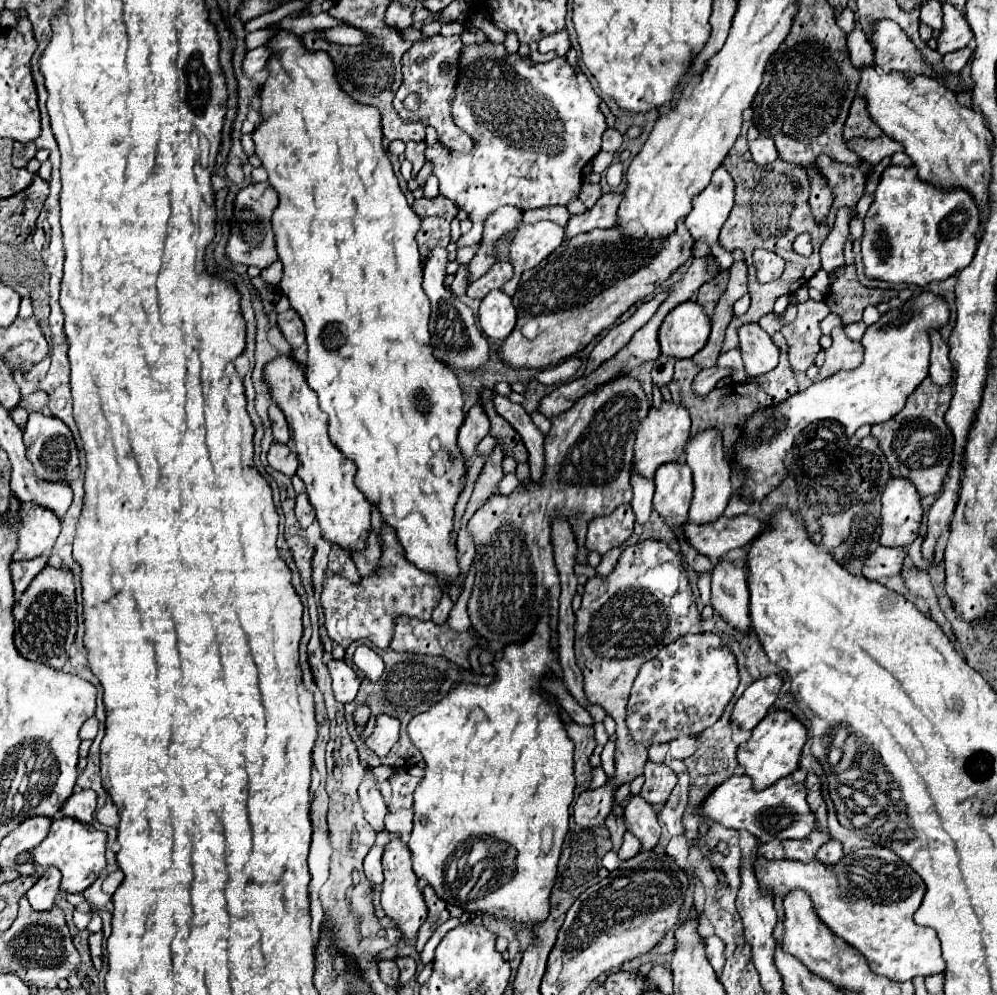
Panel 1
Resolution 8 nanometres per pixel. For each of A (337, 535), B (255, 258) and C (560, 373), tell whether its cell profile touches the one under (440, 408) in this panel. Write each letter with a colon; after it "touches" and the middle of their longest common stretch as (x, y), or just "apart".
A: touches (332, 441)
B: touches (272, 215)
C: apart

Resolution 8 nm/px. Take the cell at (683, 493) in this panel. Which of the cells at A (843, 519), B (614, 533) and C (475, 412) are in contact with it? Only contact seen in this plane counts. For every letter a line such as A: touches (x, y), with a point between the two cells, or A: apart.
A: apart
B: apart
C: apart

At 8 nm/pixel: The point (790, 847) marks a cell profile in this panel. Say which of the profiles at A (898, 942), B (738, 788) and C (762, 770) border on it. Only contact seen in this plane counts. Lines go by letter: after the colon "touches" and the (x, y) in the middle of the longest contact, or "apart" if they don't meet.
A: touches (799, 860)
B: touches (799, 838)
C: apart

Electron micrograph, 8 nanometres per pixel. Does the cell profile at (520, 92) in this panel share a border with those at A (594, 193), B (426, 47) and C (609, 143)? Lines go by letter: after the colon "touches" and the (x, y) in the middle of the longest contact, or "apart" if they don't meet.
A: touches (580, 189)
B: touches (454, 119)
C: touches (601, 139)

